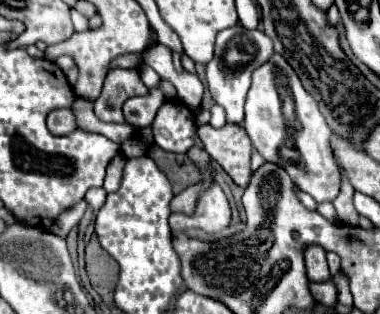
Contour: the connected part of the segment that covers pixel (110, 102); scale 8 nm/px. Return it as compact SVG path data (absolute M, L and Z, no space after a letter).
M115 67L107 75L103 91L95 101L95 115L105 123L127 123L123 117L123 103L133 95L147 95L149 89L143 85L137 69Z

